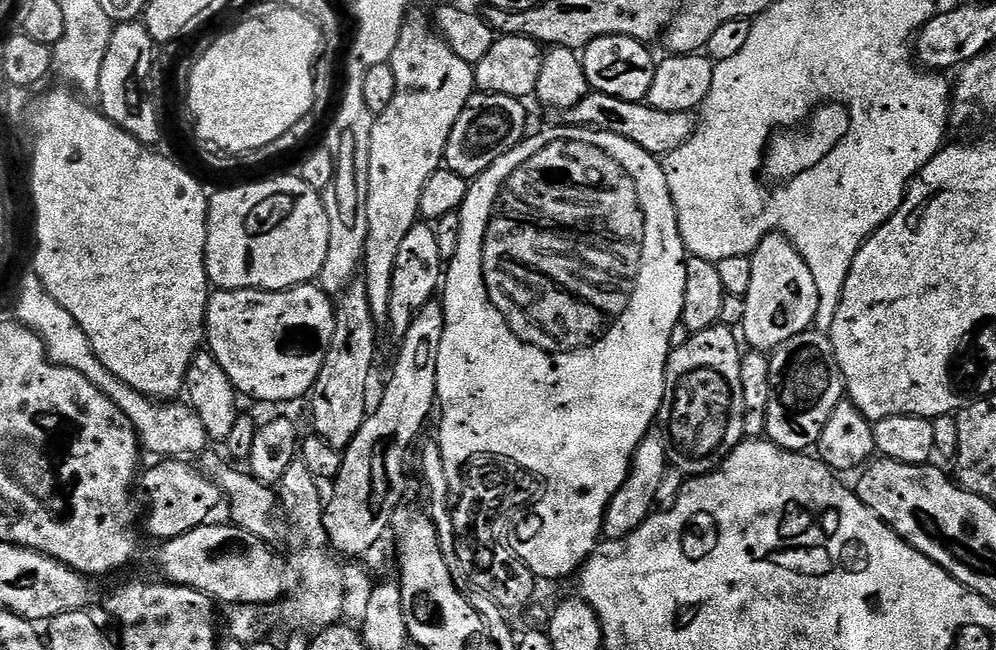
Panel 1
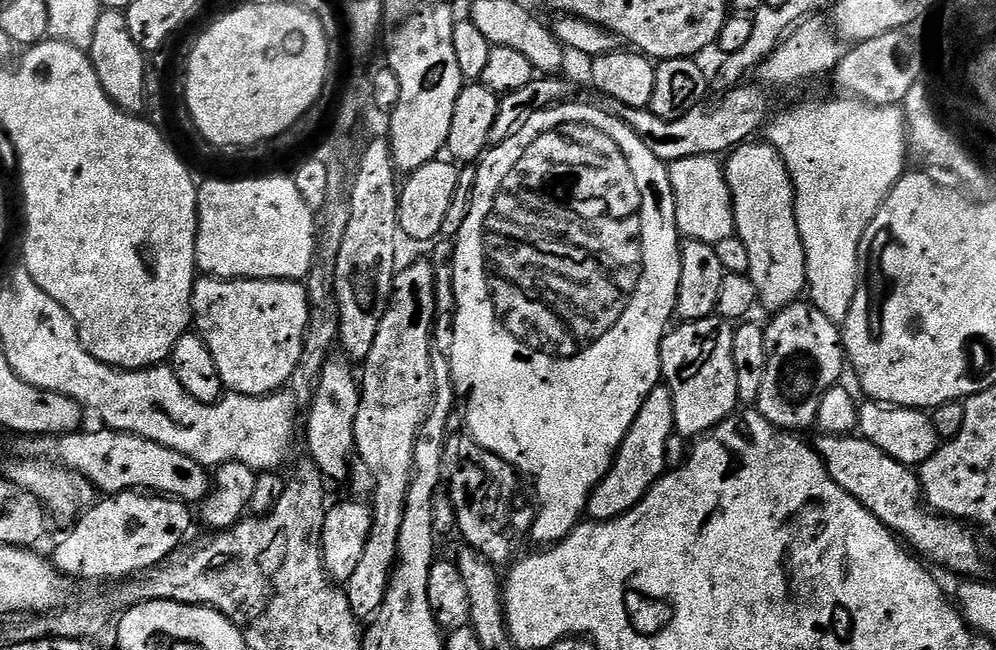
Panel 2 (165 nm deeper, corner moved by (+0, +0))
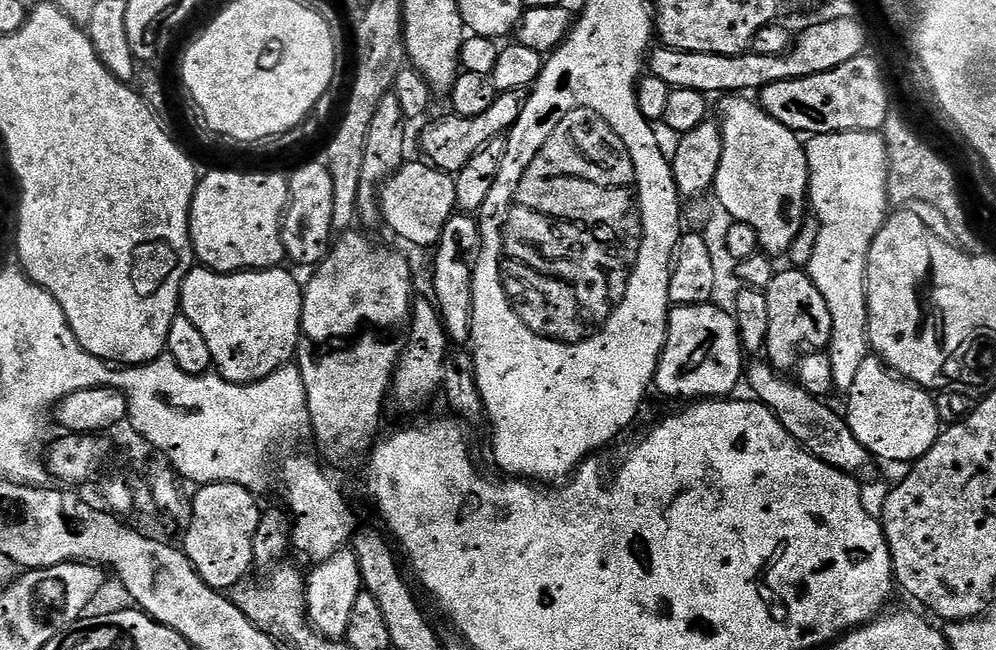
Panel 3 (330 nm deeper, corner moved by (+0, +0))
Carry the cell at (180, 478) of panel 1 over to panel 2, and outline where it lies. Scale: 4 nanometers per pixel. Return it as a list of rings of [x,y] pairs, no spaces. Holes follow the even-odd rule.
[[[140,490],[105,495],[88,513],[86,512],[69,527],[73,528],[69,530],[68,537],[57,546],[56,553],[51,553],[50,556],[57,570],[73,581],[114,580],[110,582],[124,582],[137,574],[147,572],[148,569],[163,562],[175,548],[181,547],[185,543],[184,535],[192,528],[192,516],[194,520],[193,509],[183,500],[174,500],[170,496],[159,494],[145,494]]]

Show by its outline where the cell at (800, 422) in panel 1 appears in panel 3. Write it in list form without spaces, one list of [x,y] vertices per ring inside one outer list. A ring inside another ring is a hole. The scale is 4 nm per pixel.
[[[789,267],[787,271],[777,271],[766,290],[766,306],[770,306],[766,360],[781,374],[795,369],[805,349],[824,350],[832,343],[830,306],[826,306],[826,298],[822,298],[807,271],[794,267]]]

